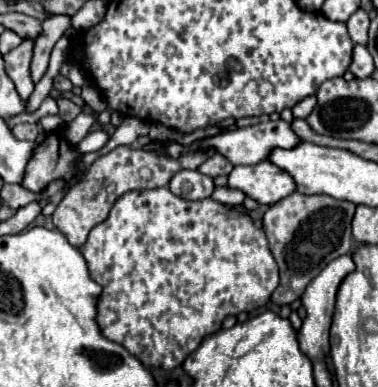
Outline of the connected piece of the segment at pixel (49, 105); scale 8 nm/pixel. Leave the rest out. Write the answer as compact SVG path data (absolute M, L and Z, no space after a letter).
M46 97L44 101L42 101L42 105L40 105L40 109L36 111L36 115L32 115L34 119L40 119L40 117L44 117L44 115L56 115L58 113L58 105L56 105L56 101L52 99L52 97Z

